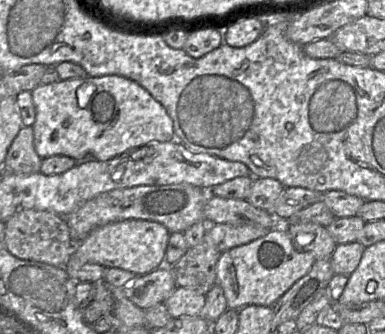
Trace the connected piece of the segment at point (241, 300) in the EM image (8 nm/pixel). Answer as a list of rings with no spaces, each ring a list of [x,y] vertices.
[[[279,224],[266,235],[247,244],[221,253],[216,267],[216,282],[224,291],[227,307],[240,310],[247,305],[270,306],[300,278],[315,262],[309,252],[299,252],[292,245],[284,224]]]

